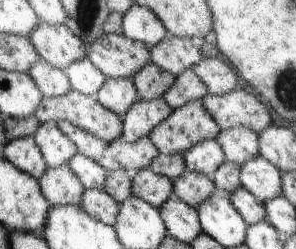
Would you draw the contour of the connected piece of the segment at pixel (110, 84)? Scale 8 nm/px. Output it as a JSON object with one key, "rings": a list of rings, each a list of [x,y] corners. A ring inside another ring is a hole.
{"rings":[[[106,78],[95,95],[106,109],[124,119],[126,112],[140,99],[133,78]]]}

